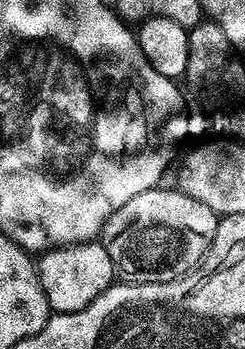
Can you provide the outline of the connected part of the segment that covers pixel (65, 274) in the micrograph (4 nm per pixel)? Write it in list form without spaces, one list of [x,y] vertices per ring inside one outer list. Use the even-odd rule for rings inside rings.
[[[96,239],[48,247],[39,257],[35,262],[36,274],[40,277],[42,291],[52,313],[82,311],[87,305],[94,303],[94,299],[102,295],[102,291],[109,289],[116,277],[116,269],[106,255],[106,247]]]

